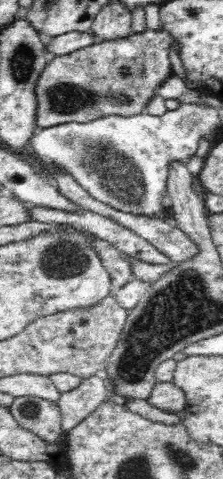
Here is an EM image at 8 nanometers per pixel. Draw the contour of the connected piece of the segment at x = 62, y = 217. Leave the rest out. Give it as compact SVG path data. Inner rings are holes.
M34 205L32 208L28 209L28 216L30 216L30 219L38 222L71 224L74 228L82 228L83 230L90 231L90 234L94 234L97 239L110 243L122 254L132 256L132 258L136 258L152 265L163 266L170 262L166 255L154 248L146 239L138 236L138 234L134 233L131 229L124 227L122 223L118 223L112 218L100 215L99 213L94 213L81 208L77 211L62 211L61 209L52 209L51 207Z

